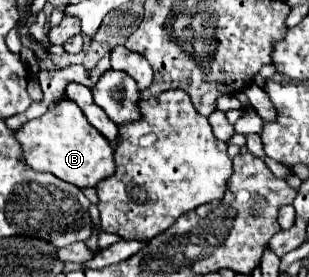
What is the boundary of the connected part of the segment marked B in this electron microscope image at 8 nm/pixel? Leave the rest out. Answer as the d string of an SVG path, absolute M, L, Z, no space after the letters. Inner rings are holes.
M72 100L60 102L56 108L50 108L42 118L26 122L16 132L18 142L24 150L24 160L40 172L50 172L56 178L70 182L78 188L94 188L100 180L114 174L114 148L90 122Z

